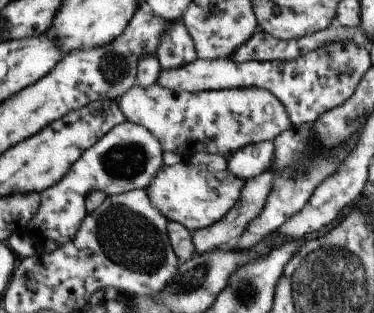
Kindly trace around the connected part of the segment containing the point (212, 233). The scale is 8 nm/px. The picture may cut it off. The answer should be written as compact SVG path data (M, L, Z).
M270 167L269 169L261 171L257 176L245 180L239 193L240 197L228 212L225 213L223 218L220 218L207 228L191 232L190 237L192 238L191 242L194 246L194 254L203 254L213 249L227 249L235 246L238 243L238 238L243 234L244 229L261 212L267 195L272 189L273 177L274 170Z

